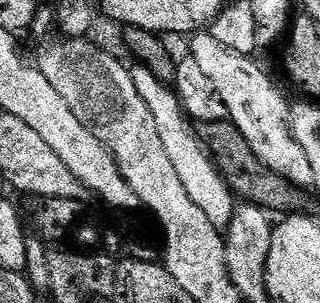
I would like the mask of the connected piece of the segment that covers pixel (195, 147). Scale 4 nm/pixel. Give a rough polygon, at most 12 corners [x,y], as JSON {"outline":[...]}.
{"outline":[[151,69],[130,70],[187,197],[228,227],[235,196],[177,99]]}

